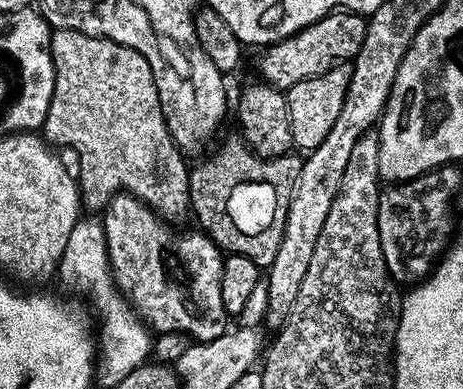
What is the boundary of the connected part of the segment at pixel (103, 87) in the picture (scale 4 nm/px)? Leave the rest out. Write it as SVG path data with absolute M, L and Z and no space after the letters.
M55 29L51 32L51 60L53 61L53 65L55 66L55 84L53 85L53 97L49 101L49 113L45 117L45 121L43 122L41 131L45 136L48 144L56 145L55 143L60 143L61 146L67 147L71 146L73 150L79 154L79 171L77 167L77 182L79 185L79 190L81 192L81 203L84 208L87 207L88 212L91 213L99 213L106 208L107 203L114 195L118 195L120 193L126 193L128 195L135 195L140 199L143 203L146 203L148 207L152 207L156 213L158 213L161 218L168 221L176 221L175 219L179 219L183 214L188 214L191 211L191 194L189 193L189 181L187 180L189 174L189 163L186 163L184 152L180 151L178 147L176 147L175 142L173 141L173 137L169 133L169 129L167 128L167 122L165 121L165 117L161 113L161 101L157 97L157 85L155 84L155 78L153 77L153 69L149 65L149 61L144 57L141 53L137 53L131 47L126 47L125 45L121 45L120 43L114 43L111 39L104 39L98 35L87 35L83 31L64 31L62 29Z

